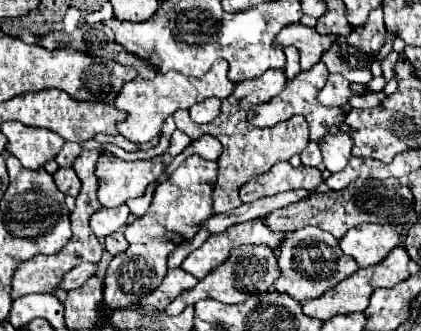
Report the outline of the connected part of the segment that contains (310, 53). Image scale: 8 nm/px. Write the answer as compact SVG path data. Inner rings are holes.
M293 23L287 25L275 39L277 45L281 47L297 47L301 53L301 69L309 71L315 63L319 63L323 51L327 51L327 47L331 47L331 43L335 41L335 35L319 35L315 29L305 27L301 23Z

